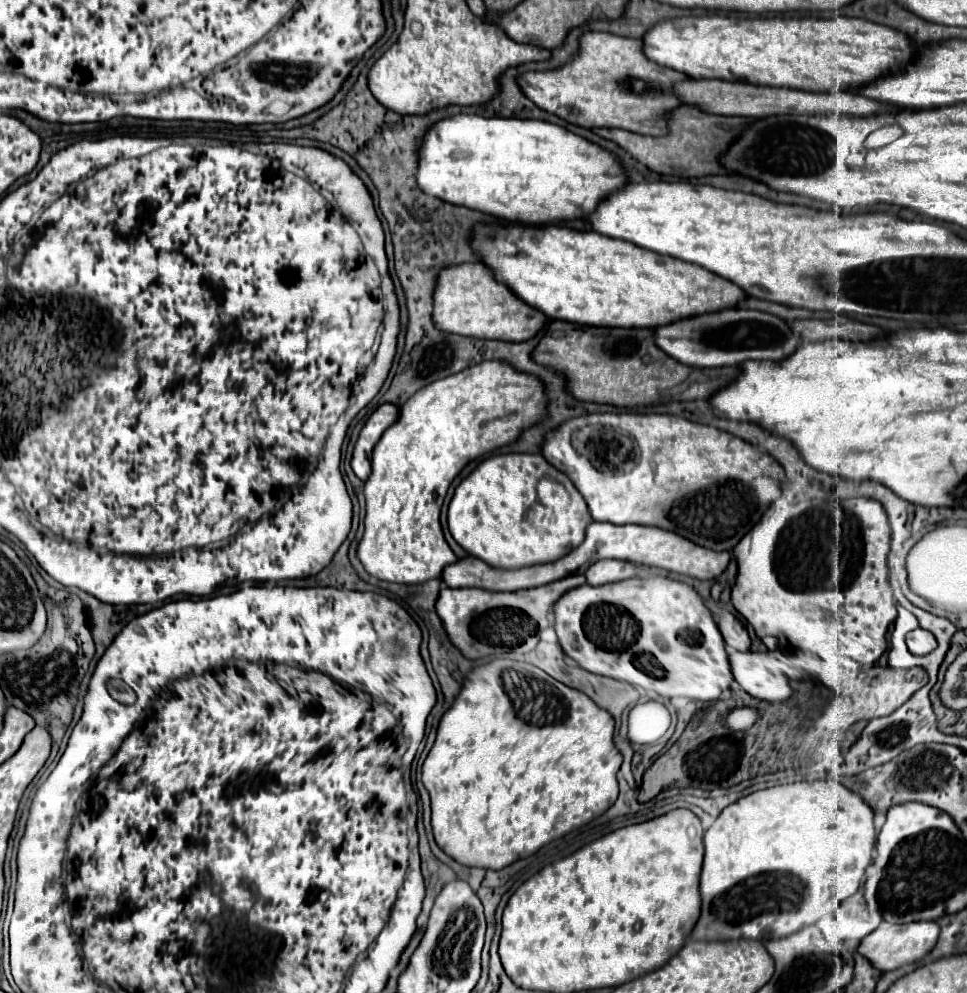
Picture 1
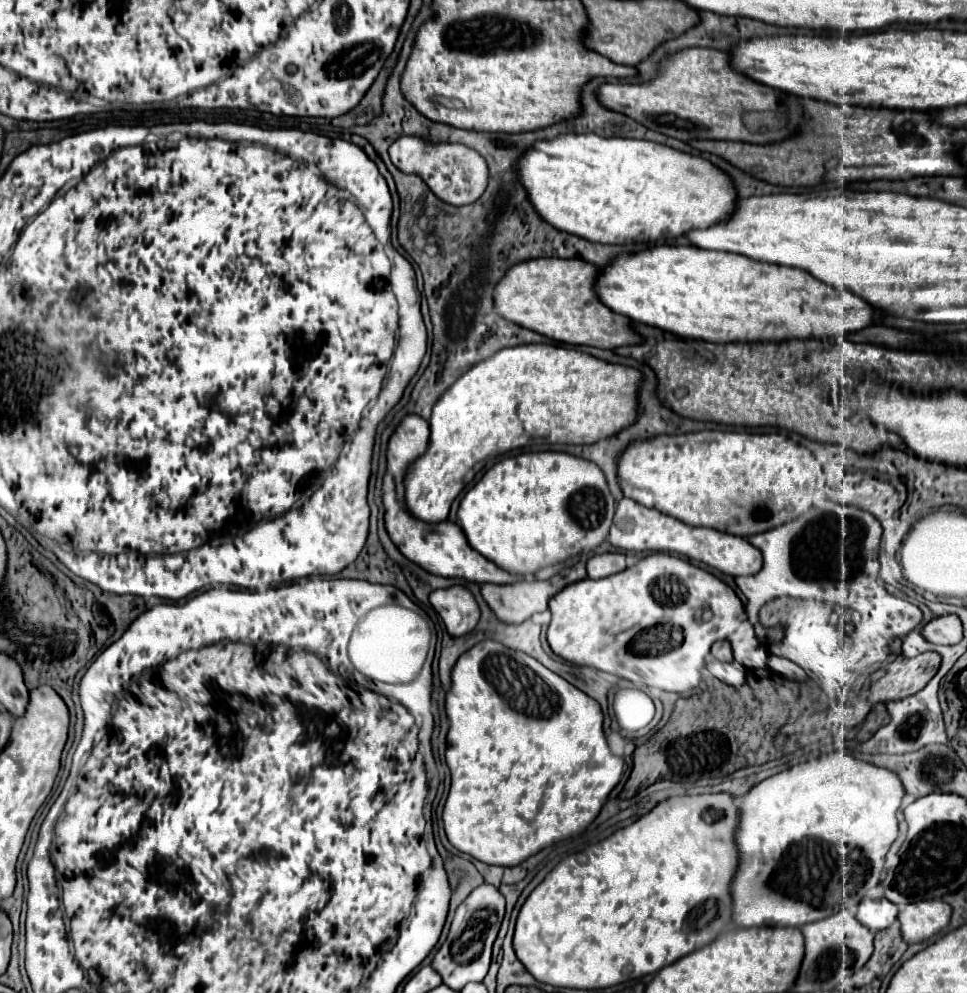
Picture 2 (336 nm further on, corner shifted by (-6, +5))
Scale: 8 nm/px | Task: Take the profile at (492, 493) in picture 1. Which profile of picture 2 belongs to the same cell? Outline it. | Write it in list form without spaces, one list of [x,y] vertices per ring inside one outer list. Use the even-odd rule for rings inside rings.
[[[557,451],[521,453],[495,463],[473,489],[461,499],[457,519],[467,535],[469,545],[497,567],[517,575],[533,575],[535,571],[563,563],[571,557],[593,551],[607,539],[613,523],[615,499],[607,487],[603,471],[581,457]]]

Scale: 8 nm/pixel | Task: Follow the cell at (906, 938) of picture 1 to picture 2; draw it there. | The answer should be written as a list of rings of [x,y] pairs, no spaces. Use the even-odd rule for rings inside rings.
[[[941,899],[919,901],[919,903],[905,905],[899,911],[897,919],[901,923],[903,939],[907,943],[919,943],[949,925],[951,907]]]

